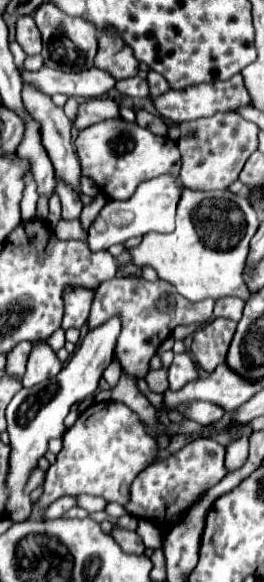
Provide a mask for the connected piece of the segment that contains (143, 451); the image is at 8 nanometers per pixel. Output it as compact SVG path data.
M105 401L93 403L85 409L77 423L65 431L63 449L57 453L55 465L47 469L43 497L33 507L33 517L41 521L41 511L63 495L97 495L105 501L125 505L129 501L129 487L139 471L143 471L157 457L157 443L151 439L137 413L123 403Z

